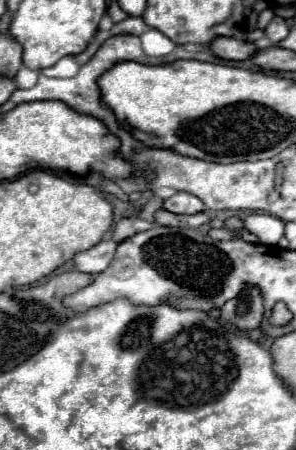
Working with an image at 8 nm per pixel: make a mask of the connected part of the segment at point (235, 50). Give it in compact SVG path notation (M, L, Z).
M217 37L211 43L211 51L227 61L245 61L257 53L257 47L249 41L233 39L233 37Z

